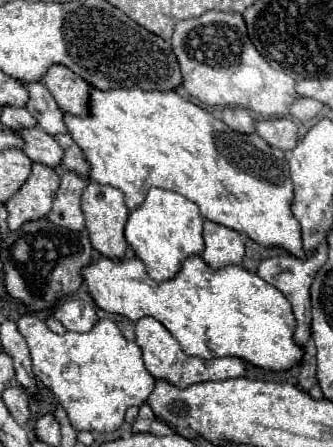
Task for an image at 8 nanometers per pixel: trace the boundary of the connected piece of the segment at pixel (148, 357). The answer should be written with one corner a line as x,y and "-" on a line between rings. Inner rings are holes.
143,317
135,325
135,335
137,335
137,345
143,351
143,361
145,369
155,377
155,379
169,379
169,383
185,389
193,383
199,381
223,381
231,377
243,377
245,375
245,361
235,359
235,357
215,357
215,359
199,359
199,357
189,357
181,351
177,339
153,317

